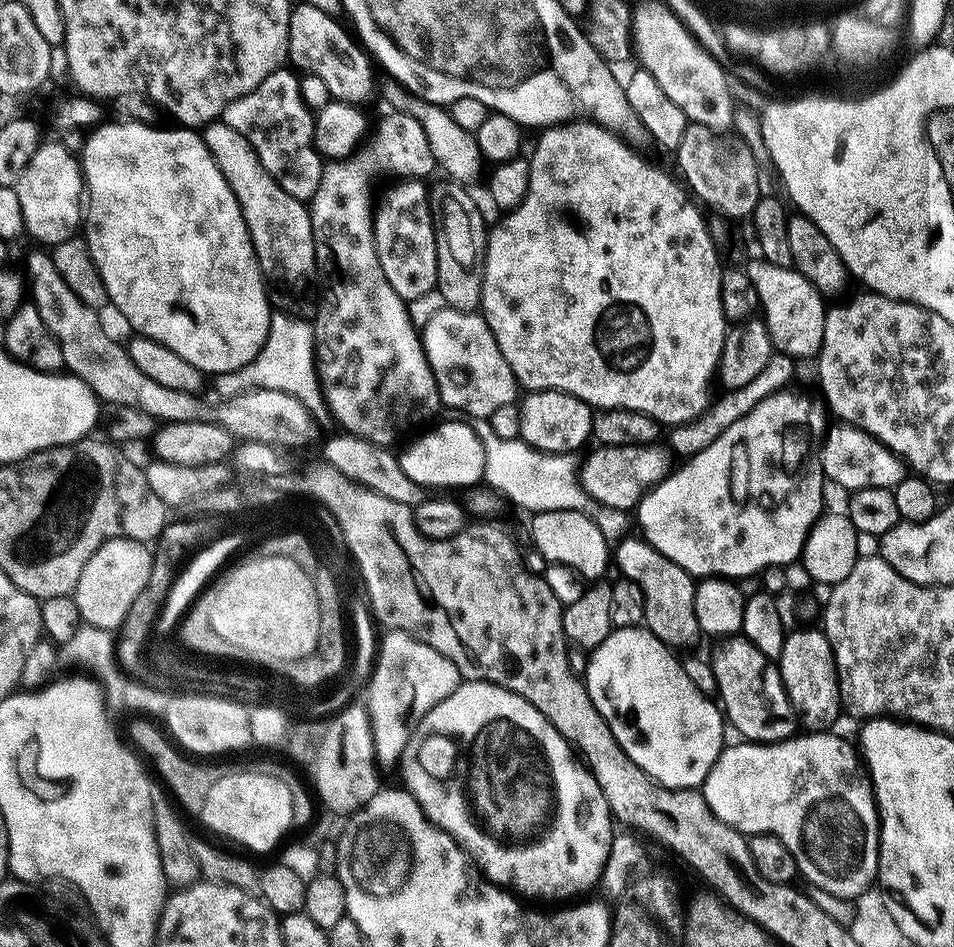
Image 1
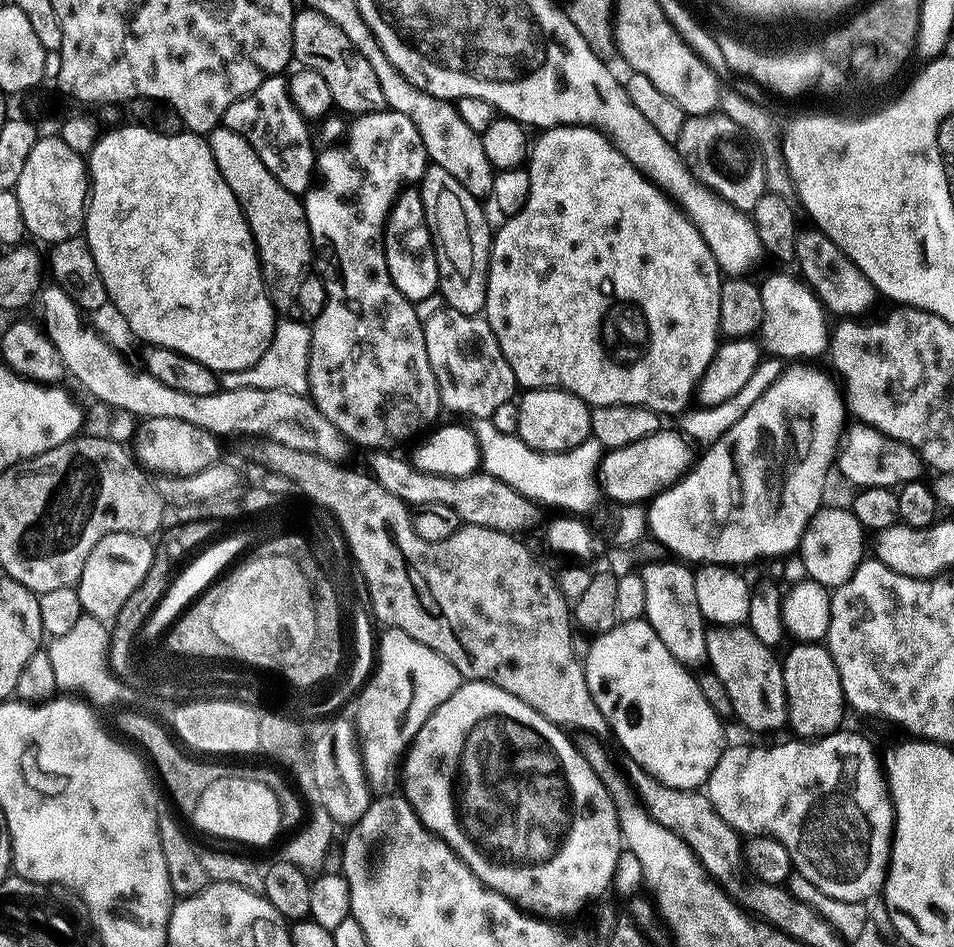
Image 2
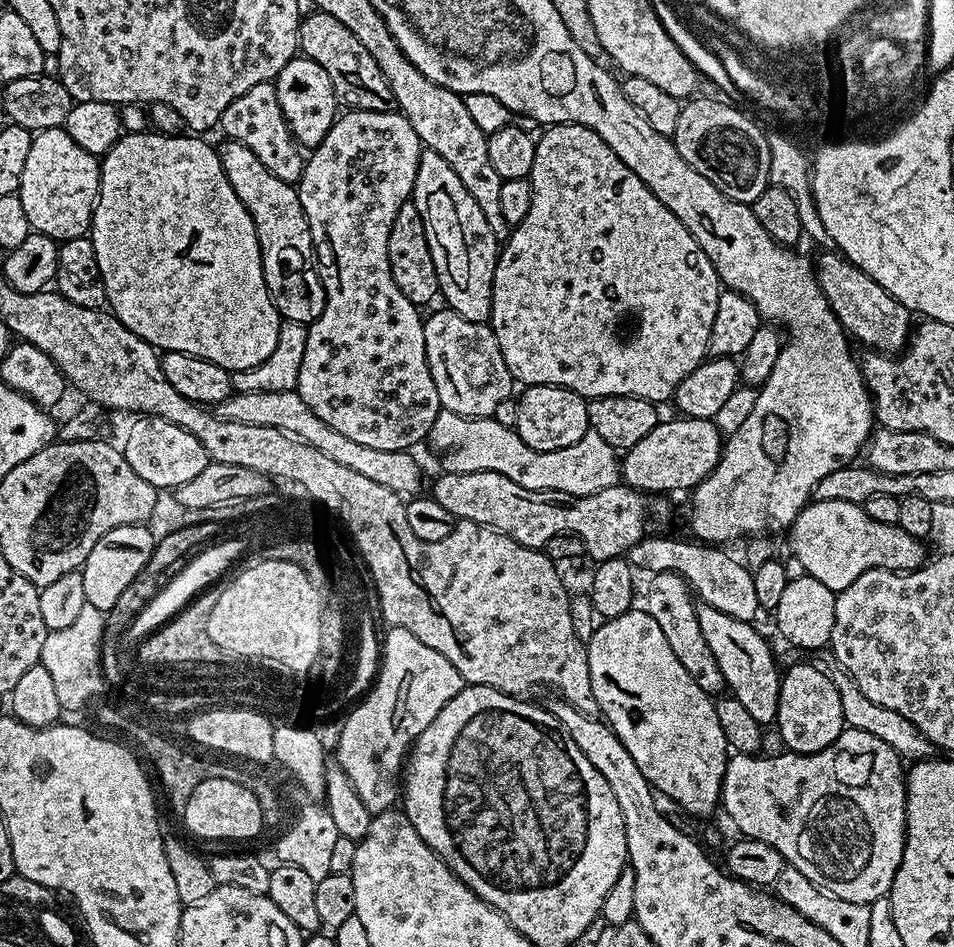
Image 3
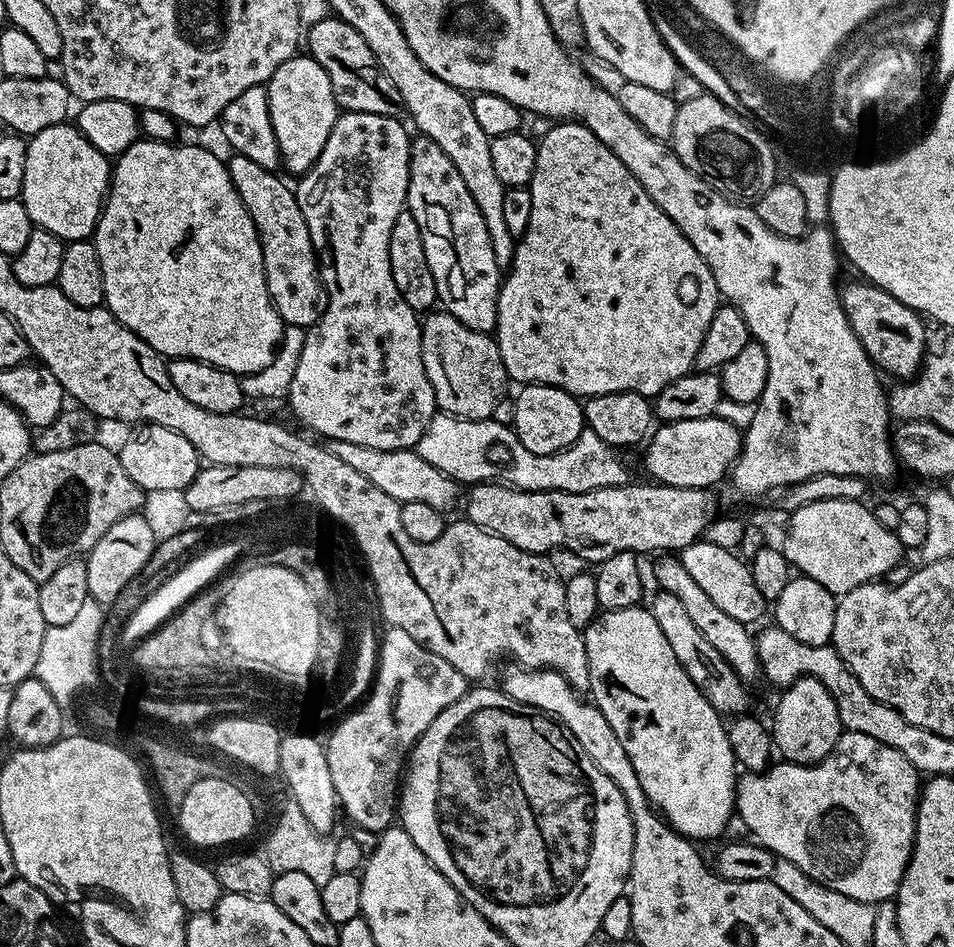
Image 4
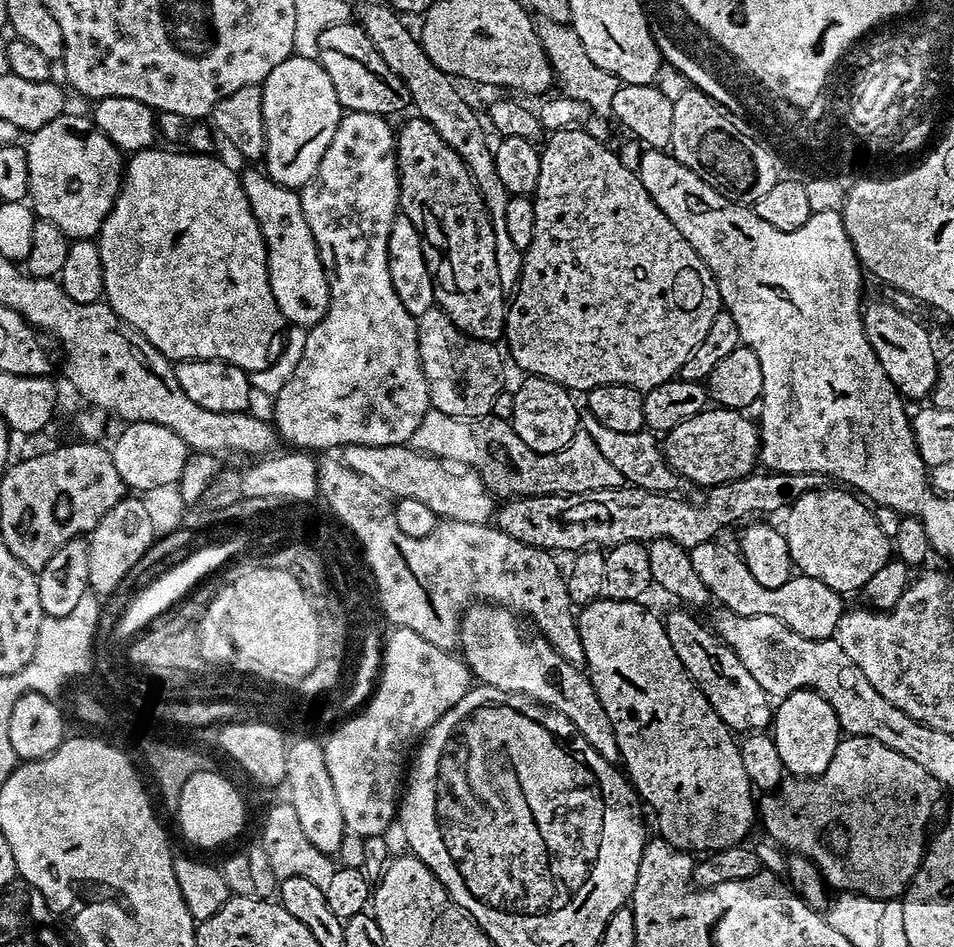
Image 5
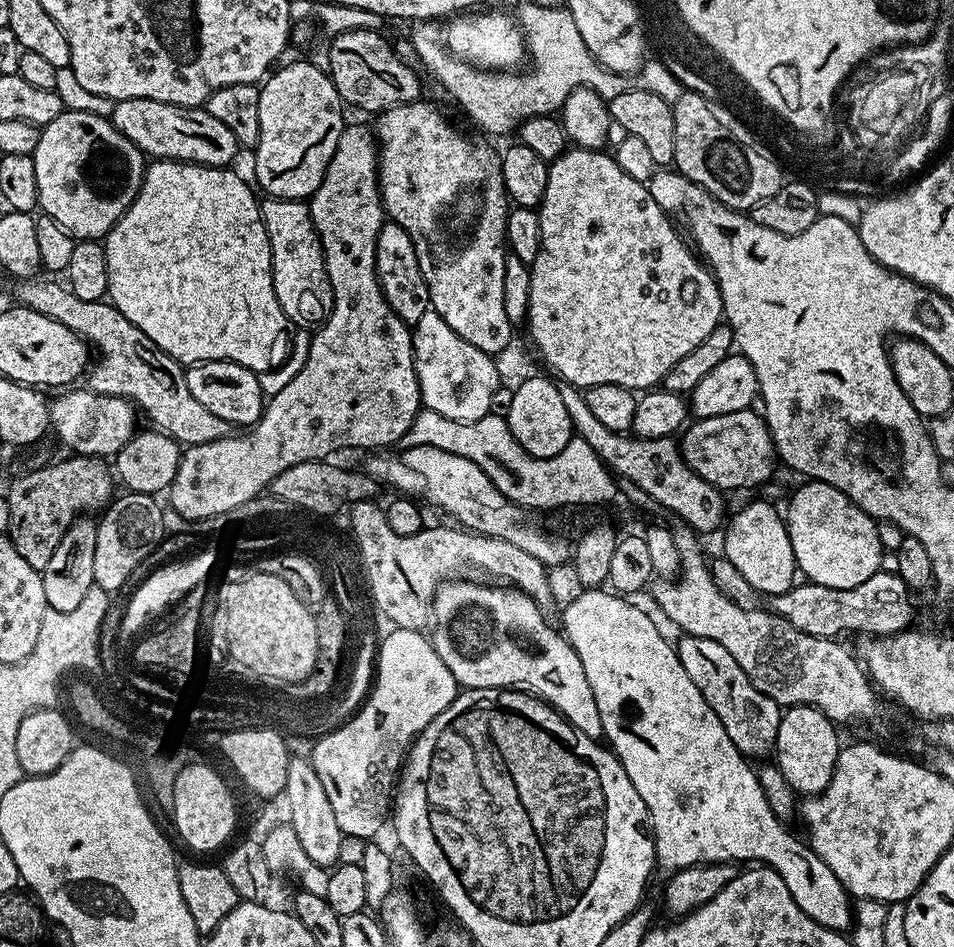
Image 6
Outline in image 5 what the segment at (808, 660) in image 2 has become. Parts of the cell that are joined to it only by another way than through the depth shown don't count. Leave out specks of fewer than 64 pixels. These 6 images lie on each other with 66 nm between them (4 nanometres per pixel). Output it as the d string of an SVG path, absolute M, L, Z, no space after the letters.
M810 688L785 696L775 705L770 735L778 746L785 773L792 778L815 778L823 774L842 739L838 714L834 714L826 698Z

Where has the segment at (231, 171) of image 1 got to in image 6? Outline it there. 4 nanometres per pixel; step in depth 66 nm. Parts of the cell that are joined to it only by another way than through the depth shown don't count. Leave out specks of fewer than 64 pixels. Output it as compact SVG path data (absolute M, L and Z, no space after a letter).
M268 198L261 203L260 213L270 238L274 294L282 310L297 329L308 330L323 324L332 312L332 287L308 204L302 200Z

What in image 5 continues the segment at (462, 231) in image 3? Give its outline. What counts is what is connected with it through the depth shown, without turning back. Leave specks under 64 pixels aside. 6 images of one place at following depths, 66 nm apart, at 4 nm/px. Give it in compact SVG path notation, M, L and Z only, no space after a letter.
M413 118L398 128L396 170L400 173L399 211L414 222L422 238L422 250L430 270L436 304L467 336L473 336L476 340L499 341L504 334L506 294L498 282L492 223L467 166L458 154L454 154L454 150L450 150L450 146L446 146L446 142L442 142L438 130L434 130L430 122Z

